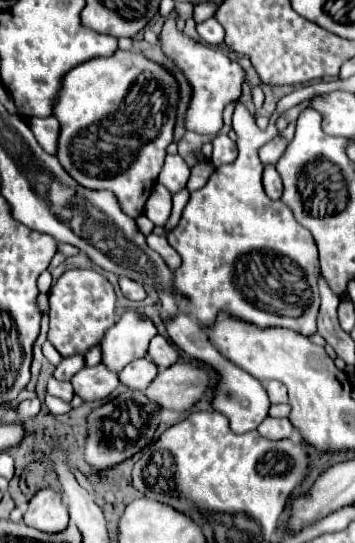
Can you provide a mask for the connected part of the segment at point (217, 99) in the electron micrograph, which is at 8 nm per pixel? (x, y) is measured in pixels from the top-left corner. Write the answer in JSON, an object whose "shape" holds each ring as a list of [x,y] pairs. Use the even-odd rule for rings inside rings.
{"shape":[[[166,19],[162,33],[160,33],[160,49],[162,53],[184,73],[192,87],[192,97],[186,109],[184,127],[186,131],[194,131],[200,135],[216,135],[222,129],[222,111],[230,101],[236,101],[240,97],[240,89],[244,83],[244,70],[226,57],[220,49],[212,49],[204,43],[198,43],[190,39],[188,35],[176,31],[174,19]],[[220,67],[220,69],[216,69]]]}

